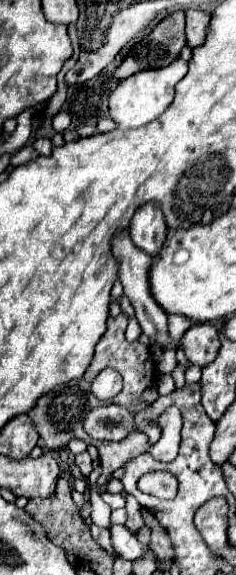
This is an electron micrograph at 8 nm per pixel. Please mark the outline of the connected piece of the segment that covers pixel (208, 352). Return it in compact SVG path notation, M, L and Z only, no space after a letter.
M198 324L184 334L180 346L184 348L184 354L190 360L190 364L198 364L204 368L216 358L220 350L220 340L214 334L212 324Z

